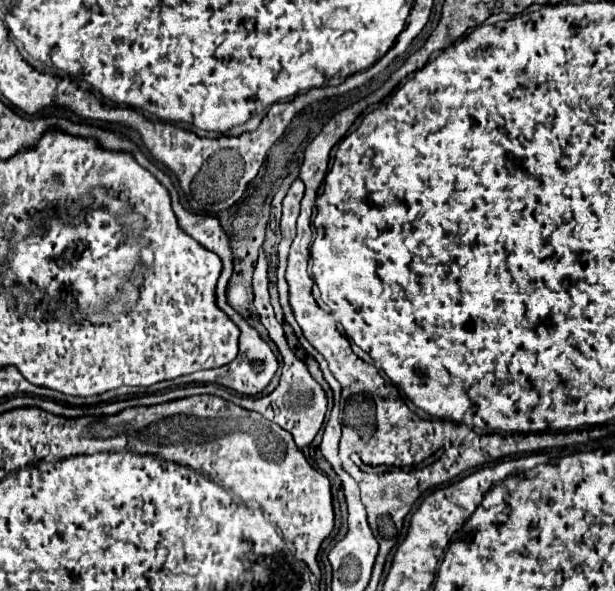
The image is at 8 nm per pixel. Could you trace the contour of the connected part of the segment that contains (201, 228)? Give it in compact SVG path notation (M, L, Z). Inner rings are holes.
M166 176L166 178L160 178L160 182L166 184L166 188L170 190L172 210L176 212L180 228L184 232L188 232L188 236L192 236L198 244L202 244L204 248L208 248L208 250L218 254L220 240L222 240L222 226L220 226L220 222L216 218L212 218L212 216L196 216L196 214L184 210L180 200L178 200L178 192L176 192L172 180Z

